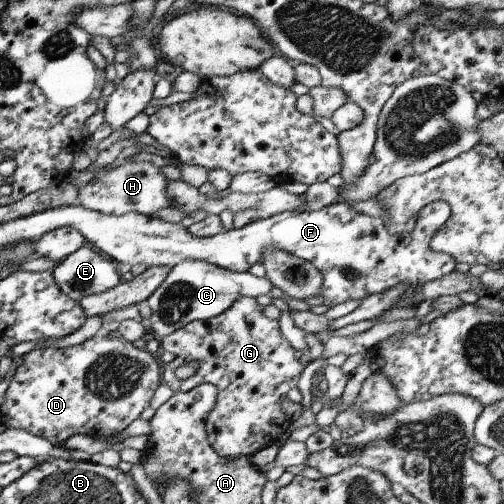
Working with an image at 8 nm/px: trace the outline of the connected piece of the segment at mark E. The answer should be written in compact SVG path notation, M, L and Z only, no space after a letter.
M86 243L81 245L75 252L69 254L69 256L66 256L62 261L59 261L51 269L51 272L56 287L75 302L79 302L84 296L96 295L112 289L121 280L120 273L116 272L111 261L105 260L99 254L99 251Z

